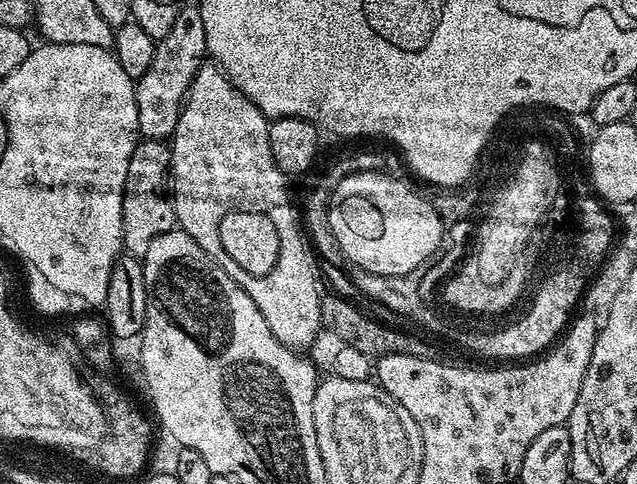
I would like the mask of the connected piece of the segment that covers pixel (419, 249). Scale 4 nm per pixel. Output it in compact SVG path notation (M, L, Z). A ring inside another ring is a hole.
M370 170L350 174L335 186L331 193L331 204L327 207L327 223L331 236L339 245L339 253L352 262L352 267L365 272L377 272L381 276L401 276L420 269L435 254L435 249L445 242L445 222L436 207L427 203L415 190L410 190L399 178L388 172Z

